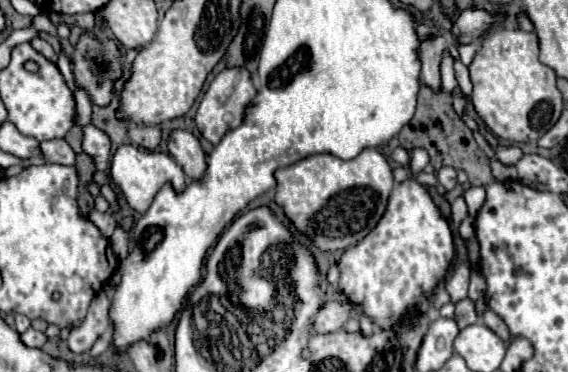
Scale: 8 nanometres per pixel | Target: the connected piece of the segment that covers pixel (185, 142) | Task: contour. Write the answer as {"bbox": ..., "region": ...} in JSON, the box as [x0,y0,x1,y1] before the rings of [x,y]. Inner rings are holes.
{"bbox":[168,130,206,180],"region":[[[174,130],[168,138],[168,150],[190,180],[196,180],[206,170],[206,154],[202,152],[200,142],[192,132]]]}

